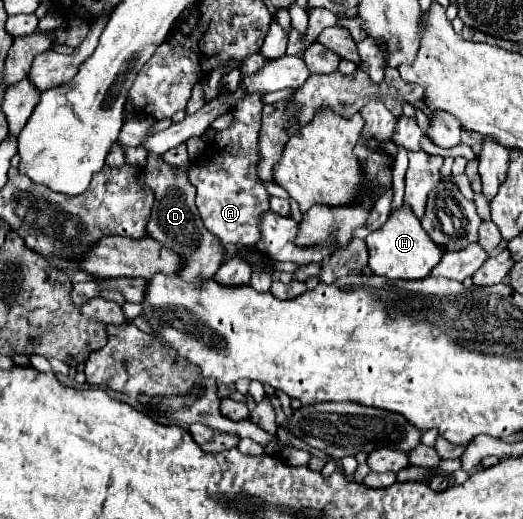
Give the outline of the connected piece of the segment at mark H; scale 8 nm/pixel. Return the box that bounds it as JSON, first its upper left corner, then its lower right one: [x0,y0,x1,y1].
[366,206,442,280]

